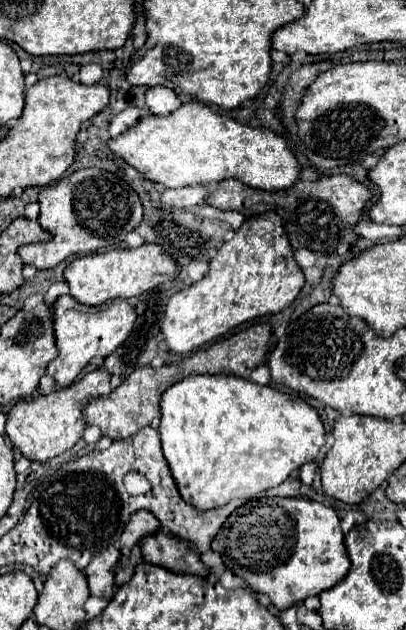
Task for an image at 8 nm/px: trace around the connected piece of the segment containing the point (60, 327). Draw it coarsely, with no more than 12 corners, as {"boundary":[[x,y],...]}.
{"boundary":[[53,304],[59,356],[47,374],[59,386],[131,334],[133,306]]}

